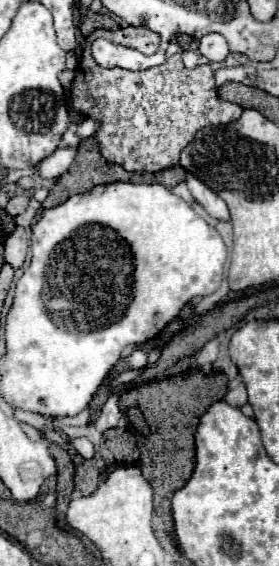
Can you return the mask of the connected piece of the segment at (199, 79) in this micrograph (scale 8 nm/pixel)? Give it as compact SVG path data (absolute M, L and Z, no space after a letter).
M131 26L119 30L95 30L87 36L71 86L71 108L81 116L89 116L99 122L93 138L99 142L101 156L105 160L123 166L127 172L161 172L179 164L181 150L201 128L231 124L241 116L243 108L217 96L209 64L189 70L183 66L181 54L171 56L169 62L161 66L153 66L153 70L103 70L91 56L91 42L103 36L115 44L129 44L131 30Z

